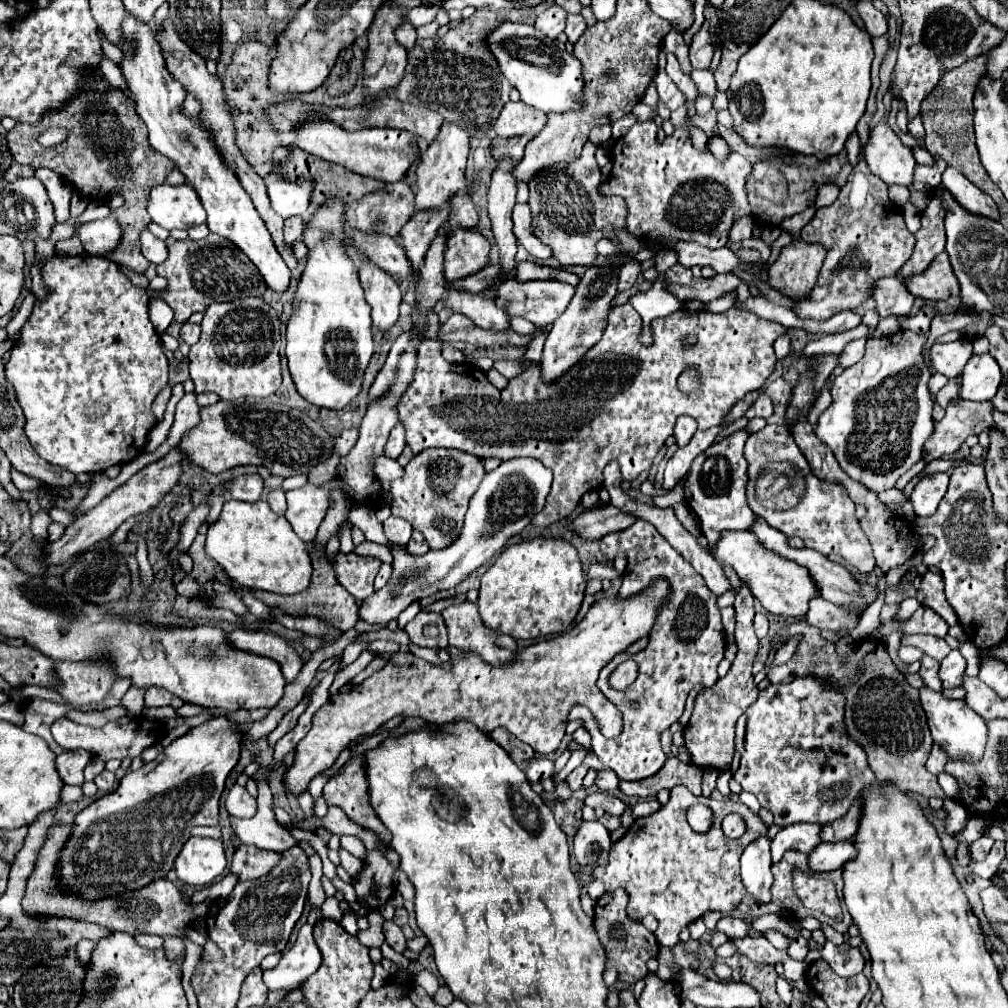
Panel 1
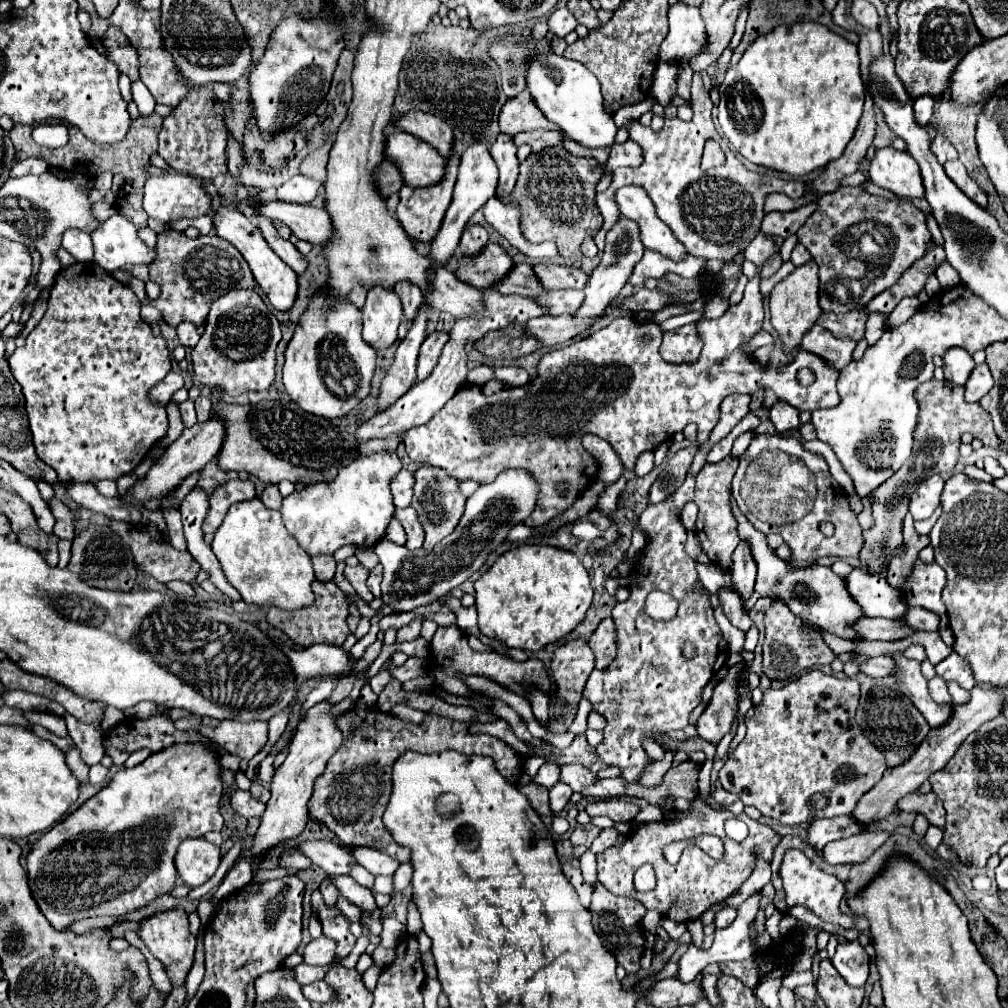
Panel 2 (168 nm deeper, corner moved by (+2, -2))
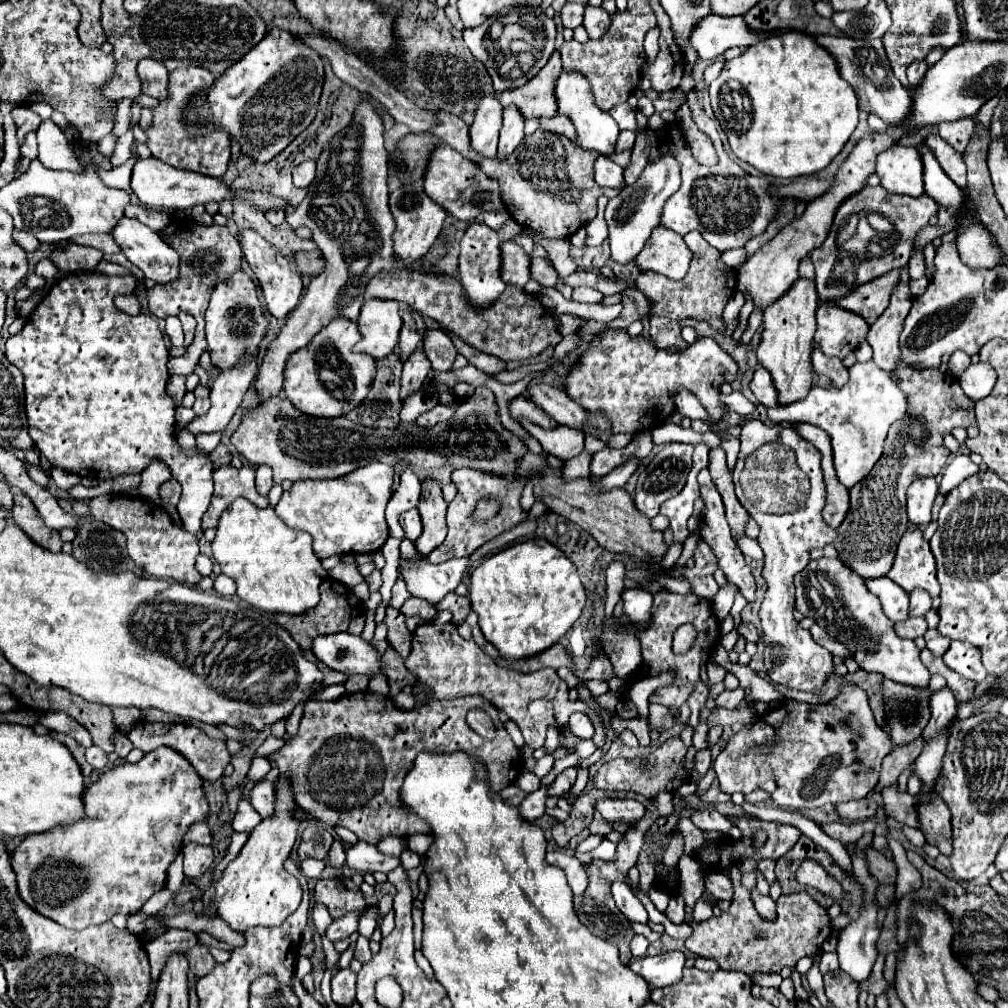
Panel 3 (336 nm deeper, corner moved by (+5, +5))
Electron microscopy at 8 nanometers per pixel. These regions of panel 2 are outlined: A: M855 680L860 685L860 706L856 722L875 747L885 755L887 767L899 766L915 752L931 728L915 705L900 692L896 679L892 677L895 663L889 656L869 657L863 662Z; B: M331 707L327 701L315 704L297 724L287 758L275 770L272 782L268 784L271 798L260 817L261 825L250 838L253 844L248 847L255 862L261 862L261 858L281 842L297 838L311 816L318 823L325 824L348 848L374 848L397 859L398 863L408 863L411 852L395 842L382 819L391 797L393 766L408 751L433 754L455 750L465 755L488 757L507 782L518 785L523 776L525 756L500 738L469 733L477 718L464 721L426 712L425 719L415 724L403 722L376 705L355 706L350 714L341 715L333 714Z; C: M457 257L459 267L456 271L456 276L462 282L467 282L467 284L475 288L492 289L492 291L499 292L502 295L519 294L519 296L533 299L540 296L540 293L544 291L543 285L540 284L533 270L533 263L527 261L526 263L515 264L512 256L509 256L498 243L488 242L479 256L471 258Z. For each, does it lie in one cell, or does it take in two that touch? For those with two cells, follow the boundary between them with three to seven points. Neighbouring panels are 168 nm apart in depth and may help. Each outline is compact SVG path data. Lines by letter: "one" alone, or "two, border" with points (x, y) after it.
A: two, border (860, 671), (876, 679), (878, 677), (890, 676)
B: two, border (338, 715), (335, 724), (341, 732), (343, 741), (313, 782), (307, 803), (310, 815)
C: two, border (515, 264), (503, 277), (492, 288)

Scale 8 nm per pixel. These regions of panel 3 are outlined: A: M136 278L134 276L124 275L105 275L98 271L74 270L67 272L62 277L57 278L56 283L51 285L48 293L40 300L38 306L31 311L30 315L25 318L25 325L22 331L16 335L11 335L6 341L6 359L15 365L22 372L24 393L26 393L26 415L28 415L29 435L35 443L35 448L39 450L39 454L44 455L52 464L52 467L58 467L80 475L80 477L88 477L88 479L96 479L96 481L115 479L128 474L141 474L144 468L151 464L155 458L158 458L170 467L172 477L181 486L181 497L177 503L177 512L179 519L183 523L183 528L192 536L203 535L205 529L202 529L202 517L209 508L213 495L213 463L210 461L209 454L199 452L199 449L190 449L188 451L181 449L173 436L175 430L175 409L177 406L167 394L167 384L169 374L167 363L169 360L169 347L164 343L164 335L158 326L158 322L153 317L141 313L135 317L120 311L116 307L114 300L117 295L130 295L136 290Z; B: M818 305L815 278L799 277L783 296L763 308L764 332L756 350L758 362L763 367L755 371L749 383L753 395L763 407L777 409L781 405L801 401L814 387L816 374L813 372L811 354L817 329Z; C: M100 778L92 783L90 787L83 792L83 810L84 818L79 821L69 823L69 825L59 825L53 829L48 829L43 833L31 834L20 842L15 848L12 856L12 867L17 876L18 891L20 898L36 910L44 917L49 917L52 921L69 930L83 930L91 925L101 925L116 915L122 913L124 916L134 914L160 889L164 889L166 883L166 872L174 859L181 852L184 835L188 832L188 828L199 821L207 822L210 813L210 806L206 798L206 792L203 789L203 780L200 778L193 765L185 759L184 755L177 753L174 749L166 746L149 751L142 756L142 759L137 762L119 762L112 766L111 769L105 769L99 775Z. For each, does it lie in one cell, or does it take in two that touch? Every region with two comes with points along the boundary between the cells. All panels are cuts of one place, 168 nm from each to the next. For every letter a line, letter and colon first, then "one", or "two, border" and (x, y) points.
A: one
B: two, border (763, 365), (774, 382), (780, 405)
C: one

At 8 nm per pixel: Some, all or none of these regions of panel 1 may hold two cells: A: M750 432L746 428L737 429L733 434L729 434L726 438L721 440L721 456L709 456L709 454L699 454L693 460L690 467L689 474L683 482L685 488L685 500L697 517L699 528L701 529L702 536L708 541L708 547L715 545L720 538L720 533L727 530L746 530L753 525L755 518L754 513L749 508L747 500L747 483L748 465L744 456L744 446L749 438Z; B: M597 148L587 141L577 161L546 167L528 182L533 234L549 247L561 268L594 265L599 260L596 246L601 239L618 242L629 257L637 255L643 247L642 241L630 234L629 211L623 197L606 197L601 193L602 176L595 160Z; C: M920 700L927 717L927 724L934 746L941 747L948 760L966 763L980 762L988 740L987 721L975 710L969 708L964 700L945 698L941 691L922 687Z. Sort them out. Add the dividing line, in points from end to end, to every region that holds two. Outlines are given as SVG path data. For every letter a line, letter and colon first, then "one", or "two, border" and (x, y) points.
A: one
B: one
C: one

